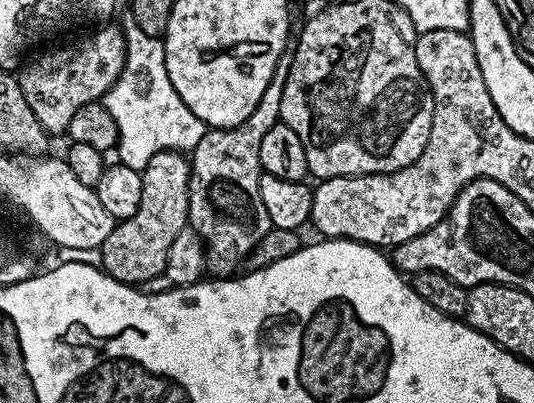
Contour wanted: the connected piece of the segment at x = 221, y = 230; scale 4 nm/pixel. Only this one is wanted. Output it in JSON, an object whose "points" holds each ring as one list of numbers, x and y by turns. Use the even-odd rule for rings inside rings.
{"points":[[286,49,274,68,274,76,254,112,242,124,237,126,225,126,223,128,205,129,202,140,190,151,192,171,190,172,190,184,188,185,188,226,198,232,198,236,204,242,206,251,206,270,209,275,217,279,226,278,237,273,242,263,255,248,259,241,273,228,270,220,270,212,262,204,262,196,258,192,260,183,260,149,262,148,262,136,274,128,274,124,280,121,280,105,282,104,282,88,286,84,286,76,292,67,292,50]]}

